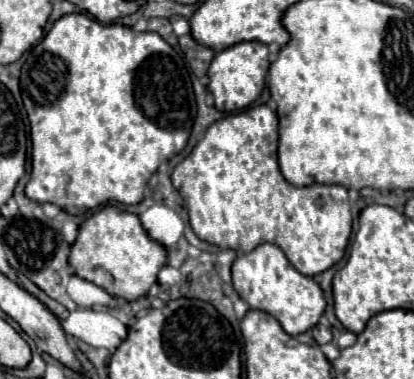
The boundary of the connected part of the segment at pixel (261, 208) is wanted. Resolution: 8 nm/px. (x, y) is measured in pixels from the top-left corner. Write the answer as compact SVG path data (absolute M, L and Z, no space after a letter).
M255 105L255 107L249 107L249 109L241 110L237 115L227 115L219 121L215 121L203 135L203 139L195 145L195 149L175 167L171 179L173 179L173 185L175 189L181 193L181 197L185 199L187 203L187 209L189 209L189 223L191 223L191 229L195 231L195 235L211 245L217 245L217 247L229 247L237 253L247 253L251 249L255 249L257 245L261 243L273 243L277 247L281 247L287 255L287 259L291 261L291 265L303 273L303 275L317 275L317 273L323 273L325 269L329 269L331 265L335 265L337 261L341 261L343 253L345 253L345 247L347 247L347 241L349 241L349 235L351 235L351 211L349 211L349 197L347 197L347 189L341 187L341 185L309 185L309 187L295 187L291 183L285 181L285 177L281 175L279 171L279 165L277 165L277 113L267 107L267 105Z

